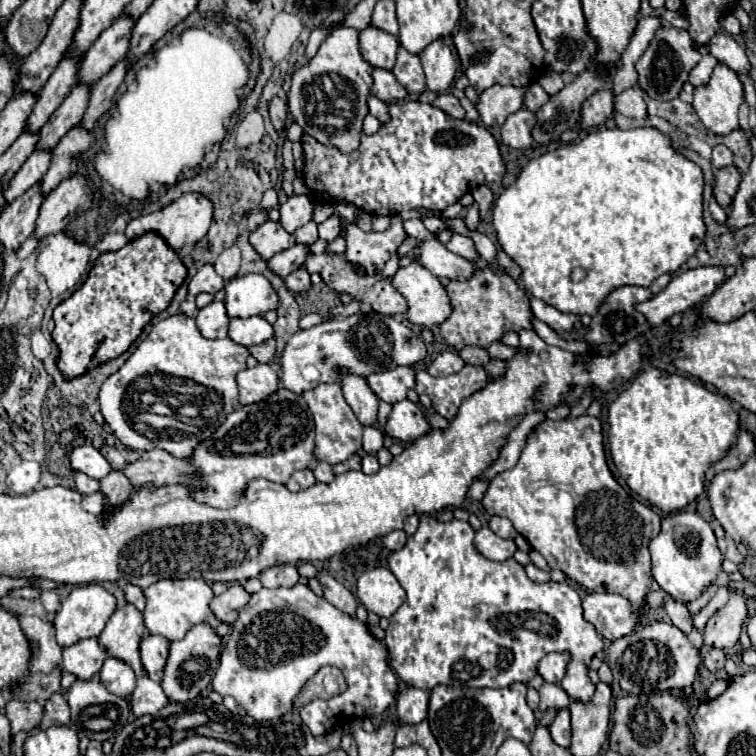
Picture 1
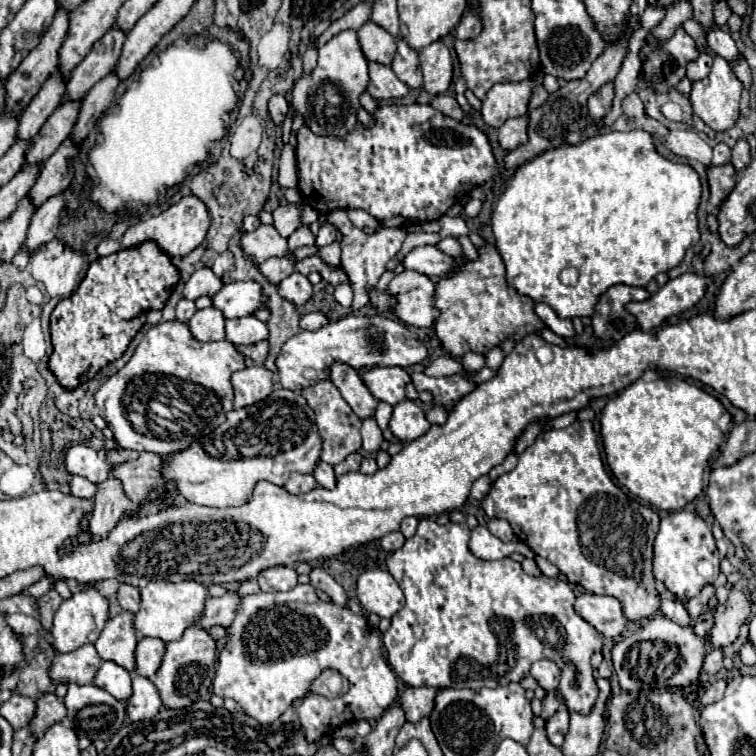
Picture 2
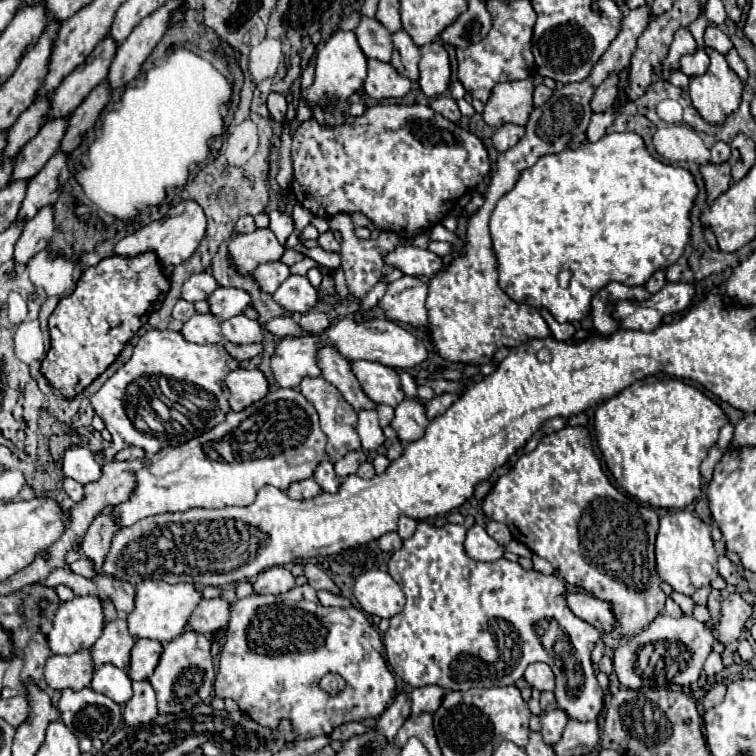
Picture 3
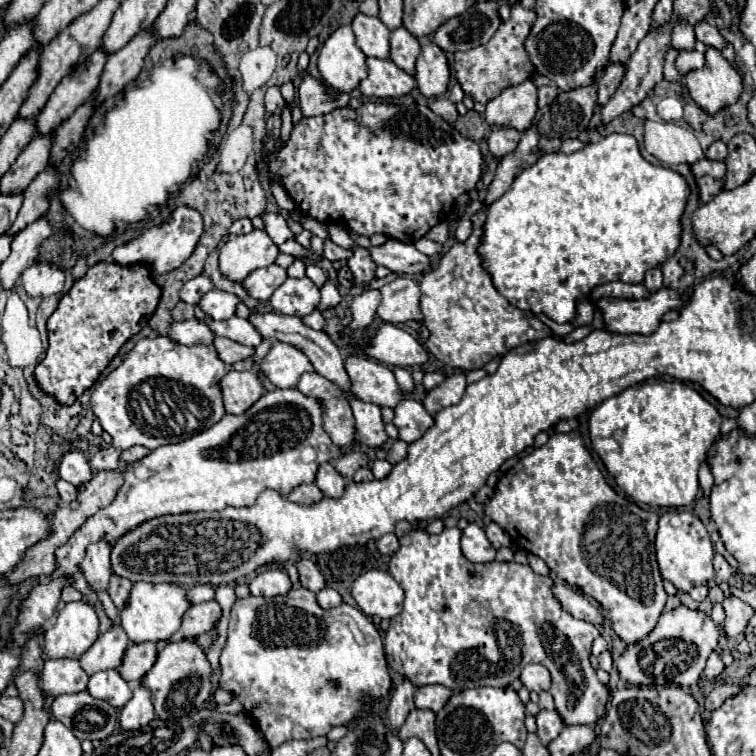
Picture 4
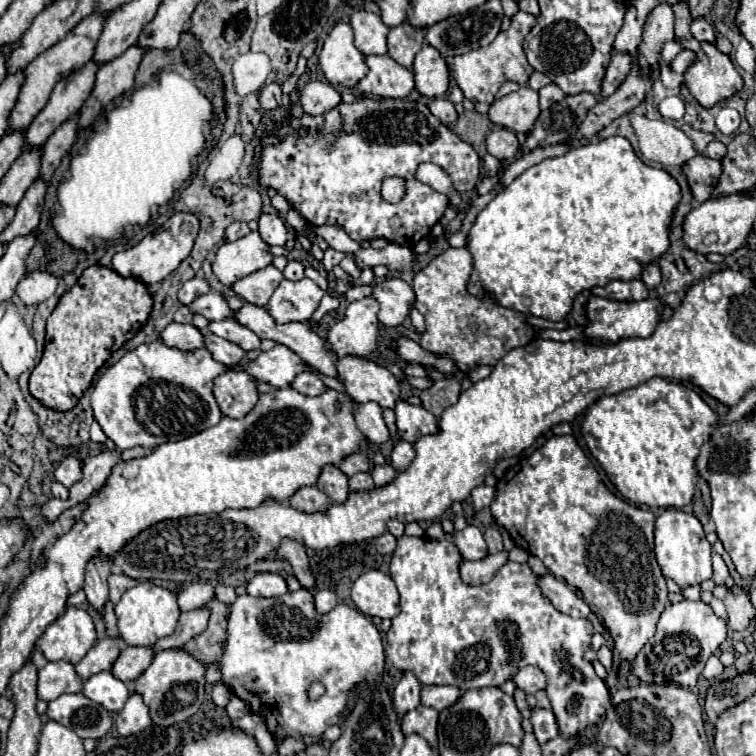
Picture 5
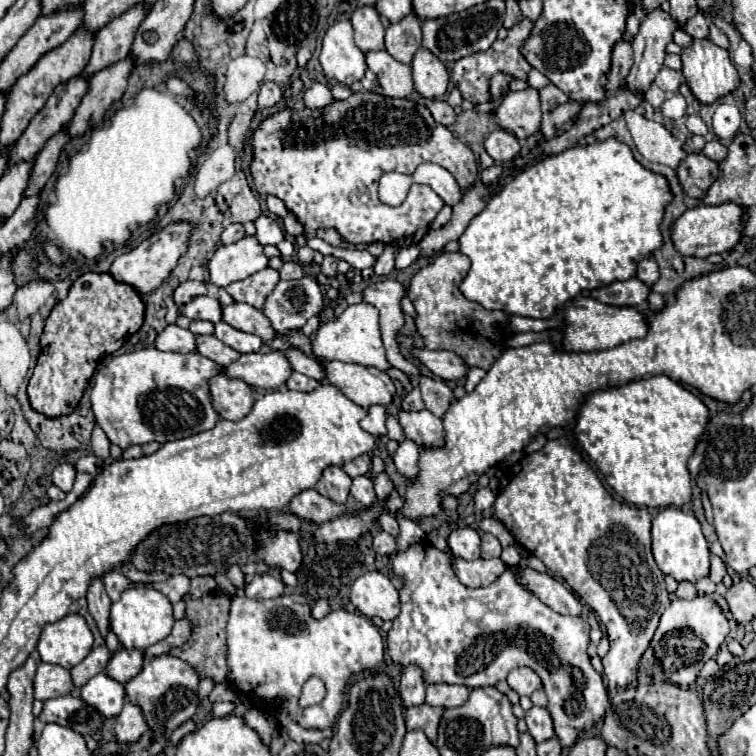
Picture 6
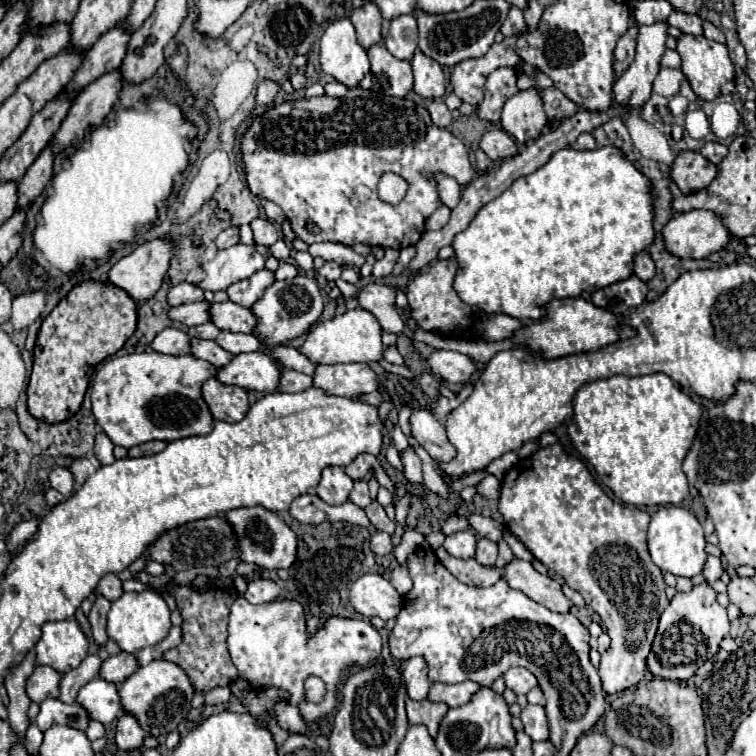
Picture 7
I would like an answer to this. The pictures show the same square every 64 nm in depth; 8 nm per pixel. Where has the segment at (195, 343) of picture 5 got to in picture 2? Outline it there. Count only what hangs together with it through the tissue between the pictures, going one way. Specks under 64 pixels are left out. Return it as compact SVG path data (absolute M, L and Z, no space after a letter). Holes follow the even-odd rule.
M210 306L206 310L198 310L190 318L188 328L192 332L192 338L198 342L224 340L224 316L214 306Z

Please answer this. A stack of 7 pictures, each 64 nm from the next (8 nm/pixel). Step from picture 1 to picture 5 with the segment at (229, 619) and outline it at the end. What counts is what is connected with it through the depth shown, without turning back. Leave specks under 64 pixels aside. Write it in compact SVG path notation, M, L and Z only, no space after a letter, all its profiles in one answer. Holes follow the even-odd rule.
M196 608L196 610L190 610L190 612L184 612L180 614L180 620L178 620L178 626L176 630L158 640L152 650L154 652L160 652L160 650L168 650L168 648L182 648L190 638L198 636L208 624L208 610L206 608Z

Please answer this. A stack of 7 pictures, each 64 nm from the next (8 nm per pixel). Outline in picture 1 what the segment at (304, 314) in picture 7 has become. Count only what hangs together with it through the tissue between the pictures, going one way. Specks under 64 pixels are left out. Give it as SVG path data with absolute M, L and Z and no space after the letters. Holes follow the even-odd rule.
M298 268L298 270L294 270L292 274L288 274L288 276L284 278L284 284L286 284L286 288L288 288L294 296L308 292L310 286L312 286L312 284L310 284L310 274L304 272L304 268Z

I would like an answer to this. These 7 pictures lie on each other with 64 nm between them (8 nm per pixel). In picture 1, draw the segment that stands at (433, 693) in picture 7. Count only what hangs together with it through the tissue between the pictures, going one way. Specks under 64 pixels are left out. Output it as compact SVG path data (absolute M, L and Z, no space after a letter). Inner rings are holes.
M406 688L398 694L396 714L404 724L418 724L428 716L428 700L430 692L422 688Z

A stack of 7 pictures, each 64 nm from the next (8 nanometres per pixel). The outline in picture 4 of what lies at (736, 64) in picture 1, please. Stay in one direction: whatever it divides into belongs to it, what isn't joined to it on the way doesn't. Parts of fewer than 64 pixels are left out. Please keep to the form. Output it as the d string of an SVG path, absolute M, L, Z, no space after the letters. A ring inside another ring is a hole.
M706 20L698 22L698 24L694 26L694 32L696 32L696 40L700 40L700 42L706 44L706 46L714 46L714 48L720 50L720 48L726 44L726 40L720 36L718 28L712 26L712 24L708 24Z

